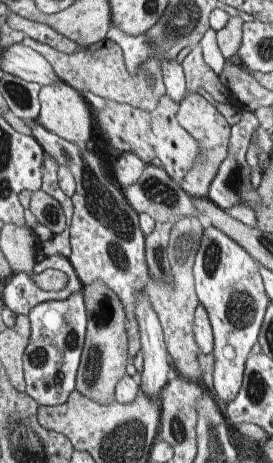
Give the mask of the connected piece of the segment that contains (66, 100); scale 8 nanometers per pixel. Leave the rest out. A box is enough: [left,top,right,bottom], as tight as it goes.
[36,80,95,147]

